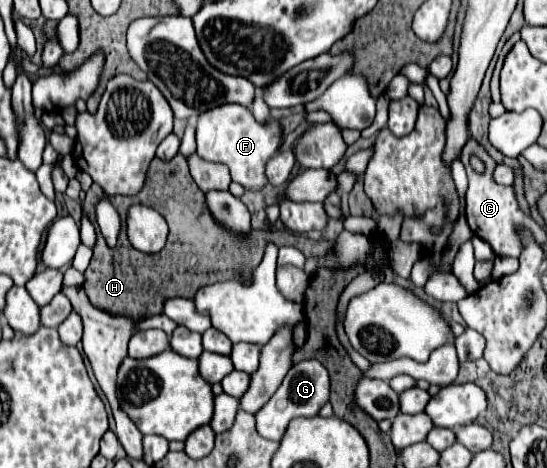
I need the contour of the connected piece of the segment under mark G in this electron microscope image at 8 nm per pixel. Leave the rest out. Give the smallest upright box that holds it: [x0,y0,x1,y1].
[256,360,330,440]

